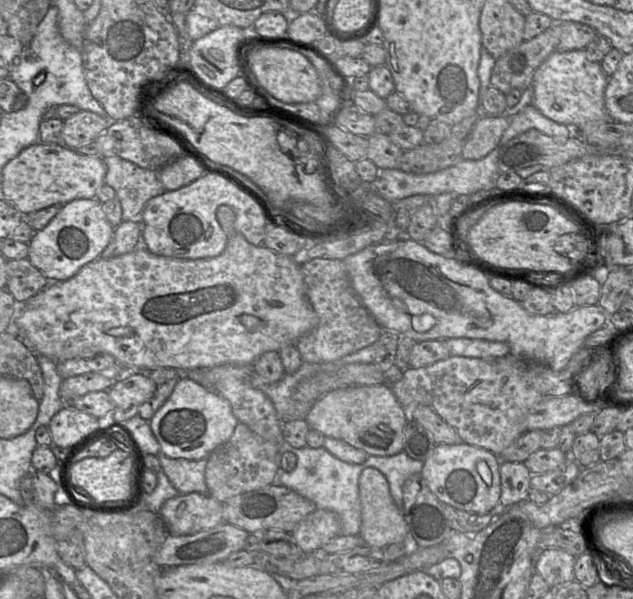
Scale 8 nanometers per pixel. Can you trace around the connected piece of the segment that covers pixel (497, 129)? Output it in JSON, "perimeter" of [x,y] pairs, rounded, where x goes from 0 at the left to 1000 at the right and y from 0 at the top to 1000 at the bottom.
{"perimeter":[[[761,192],[733,237],[730,264],[755,267],[771,259],[788,240],[806,205],[803,194]]]}

